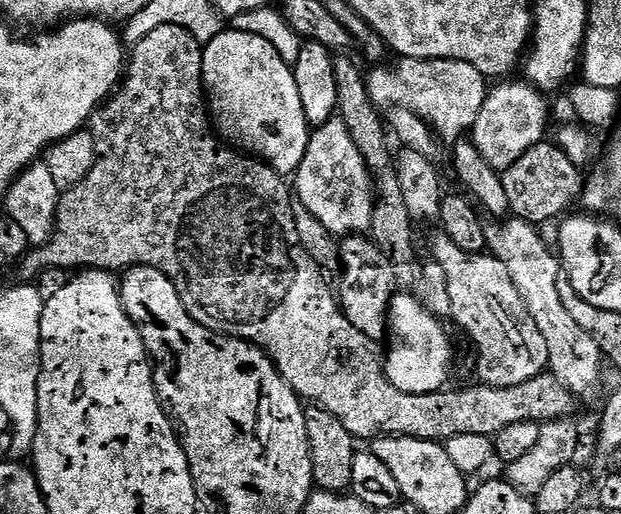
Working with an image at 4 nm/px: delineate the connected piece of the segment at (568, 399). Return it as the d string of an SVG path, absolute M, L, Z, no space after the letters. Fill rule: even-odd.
M167 25L157 27L155 31L137 42L130 50L129 60L125 65L125 72L121 78L121 84L112 92L111 96L103 102L95 111L94 117L89 122L89 132L95 137L97 155L93 171L77 183L77 187L66 190L60 196L57 207L57 219L55 230L49 239L49 243L32 248L27 256L19 262L17 272L22 280L27 283L34 282L39 274L46 269L65 269L75 271L82 267L88 269L102 269L104 271L126 271L137 265L153 267L161 271L173 283L185 311L189 311L191 318L201 327L209 327L214 333L224 333L227 337L236 337L242 341L248 341L262 349L271 358L279 374L289 383L289 387L298 393L304 402L312 406L319 406L333 416L360 442L370 443L377 437L412 437L413 439L425 439L426 441L438 441L445 443L457 435L481 435L482 437L494 438L496 433L505 431L509 423L521 423L522 421L565 421L574 418L576 397L564 387L562 383L550 372L544 371L538 377L529 379L520 385L513 387L493 387L482 383L474 383L468 389L455 389L452 393L440 391L437 393L406 393L387 378L385 361L382 356L375 354L376 346L368 341L353 323L344 315L333 289L327 286L328 278L317 263L305 251L301 243L301 235L297 235L297 223L295 222L296 206L293 204L293 193L285 182L284 174L278 173L265 162L251 155L244 155L234 148L228 147L217 136L213 128L212 118L209 116L207 102L203 91L203 45L194 38L184 27Z

